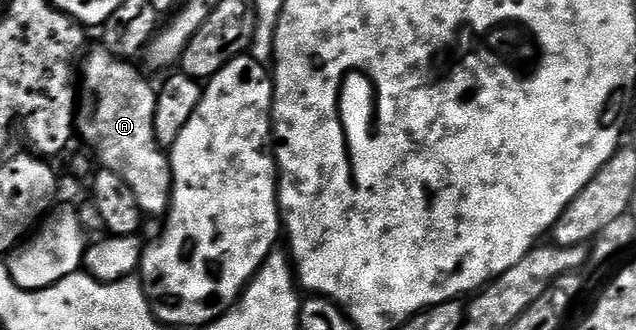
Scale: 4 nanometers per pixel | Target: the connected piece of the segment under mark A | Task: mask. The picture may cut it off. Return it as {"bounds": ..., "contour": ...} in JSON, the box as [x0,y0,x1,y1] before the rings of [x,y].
{"bounds":[75,46,172,217],"contour":[[[97,46],[97,48],[89,47],[86,55],[83,57],[82,63],[78,68],[79,84],[78,84],[78,103],[76,105],[76,127],[75,131],[89,144],[90,147],[96,151],[95,159],[100,159],[99,167],[101,169],[118,174],[118,178],[122,178],[126,182],[126,186],[130,186],[130,190],[134,193],[134,198],[138,198],[138,206],[141,213],[145,217],[148,216],[160,216],[163,217],[167,213],[169,206],[172,205],[172,161],[169,153],[165,149],[160,147],[160,144],[156,140],[156,131],[154,130],[154,114],[156,113],[156,98],[158,95],[157,89],[152,88],[152,84],[143,76],[145,73],[141,71],[139,67],[135,68],[135,63],[132,60],[122,60],[119,56],[116,56],[106,47]]]}

